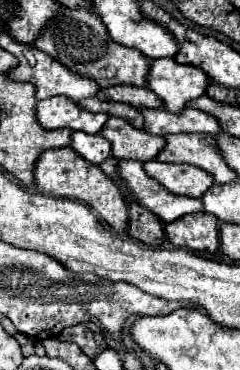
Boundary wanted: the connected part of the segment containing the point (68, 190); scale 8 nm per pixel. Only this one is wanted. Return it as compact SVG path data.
M71 147L47 149L35 165L35 179L37 179L37 189L41 193L77 199L77 201L89 205L91 209L95 209L115 231L119 231L119 233L127 231L129 209L127 209L123 193L119 191L119 187L113 183L111 177L107 177L97 165L85 161L79 153L71 151Z

